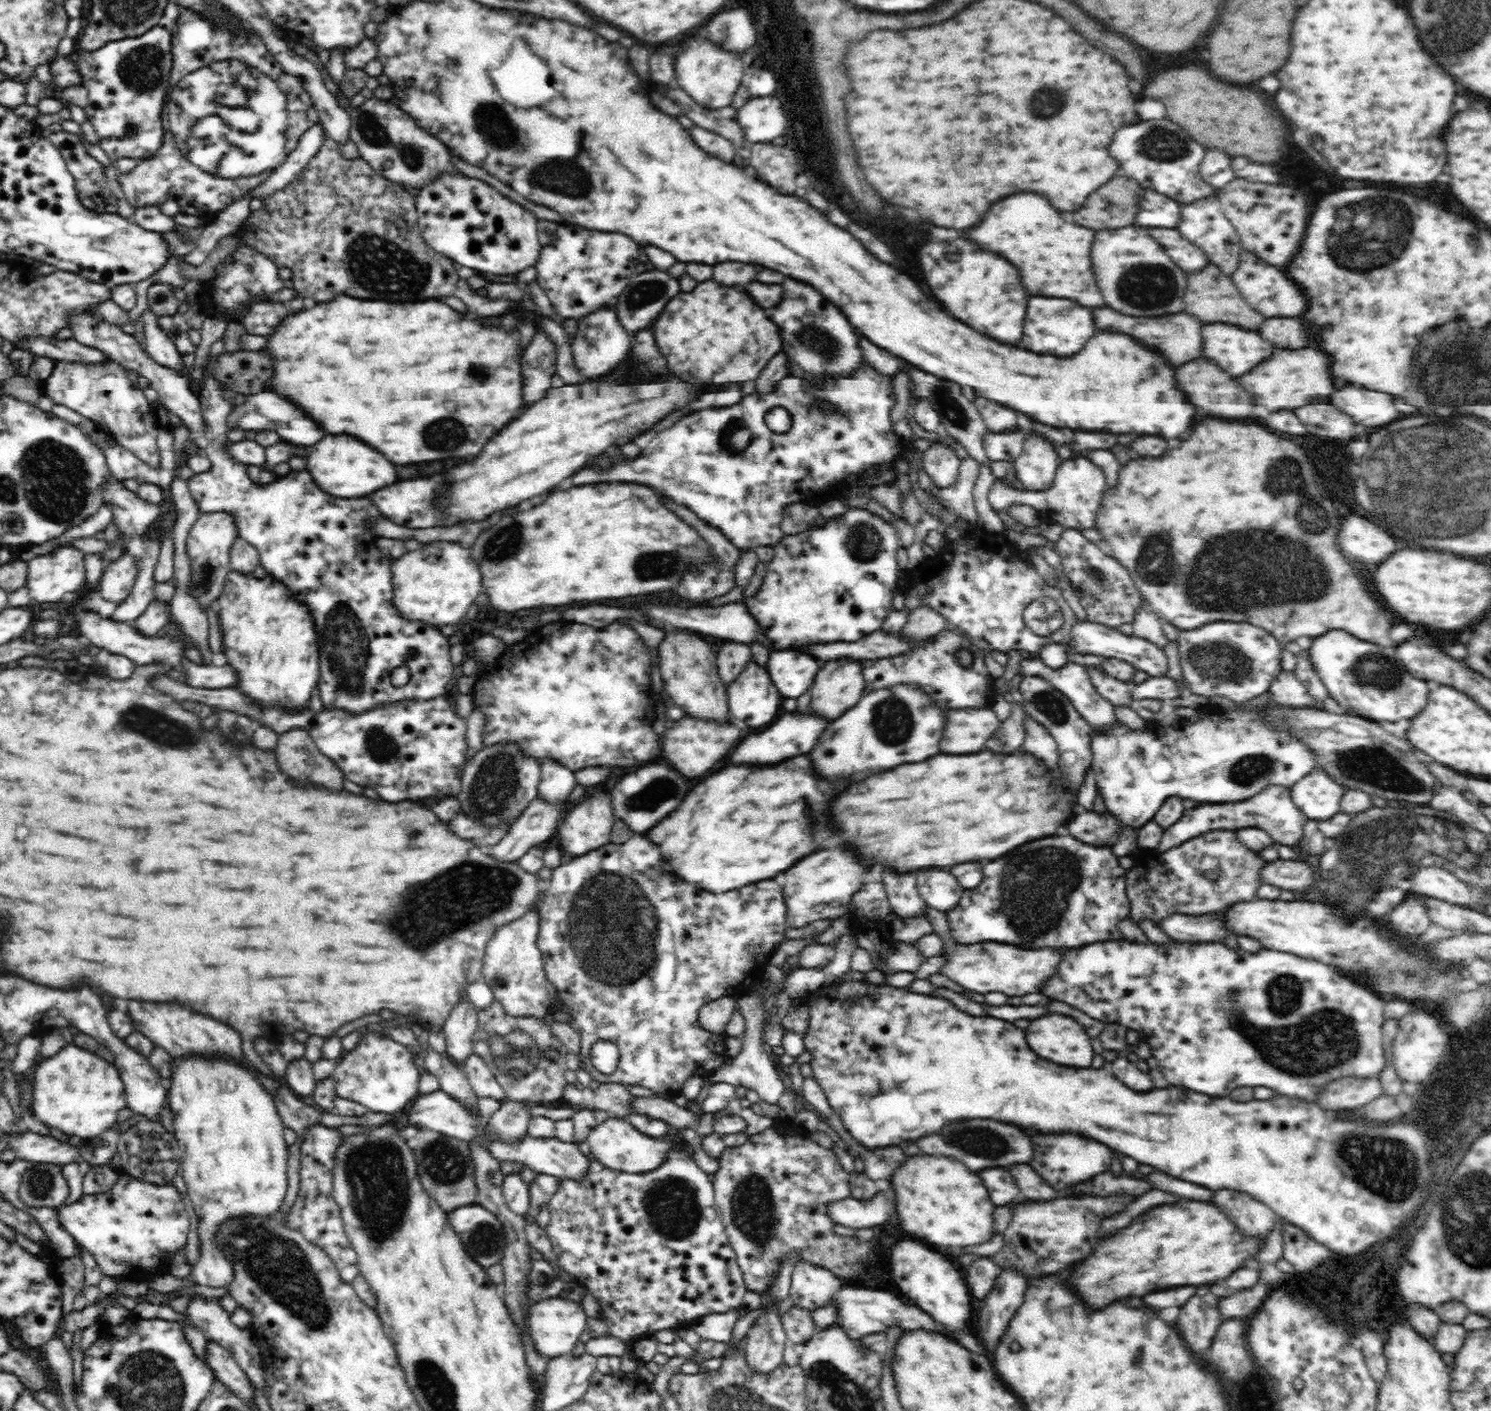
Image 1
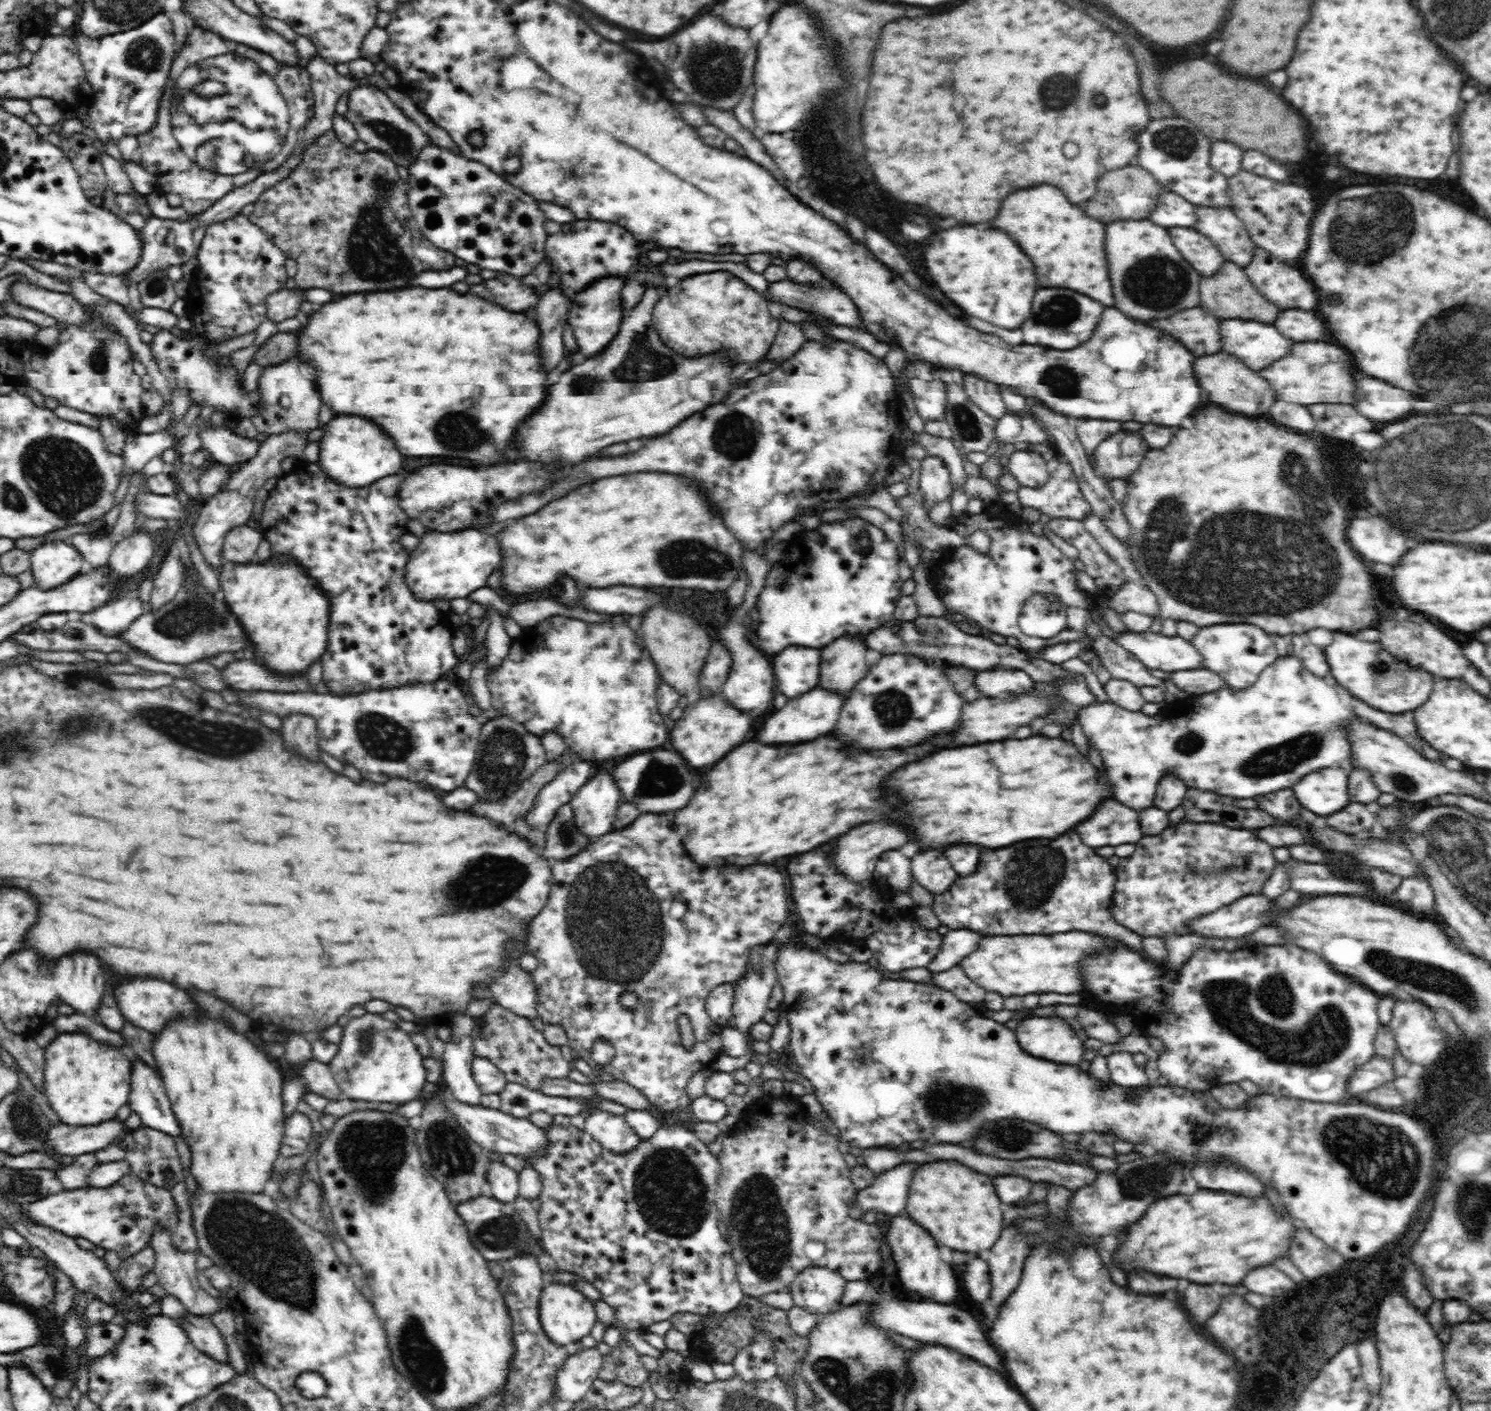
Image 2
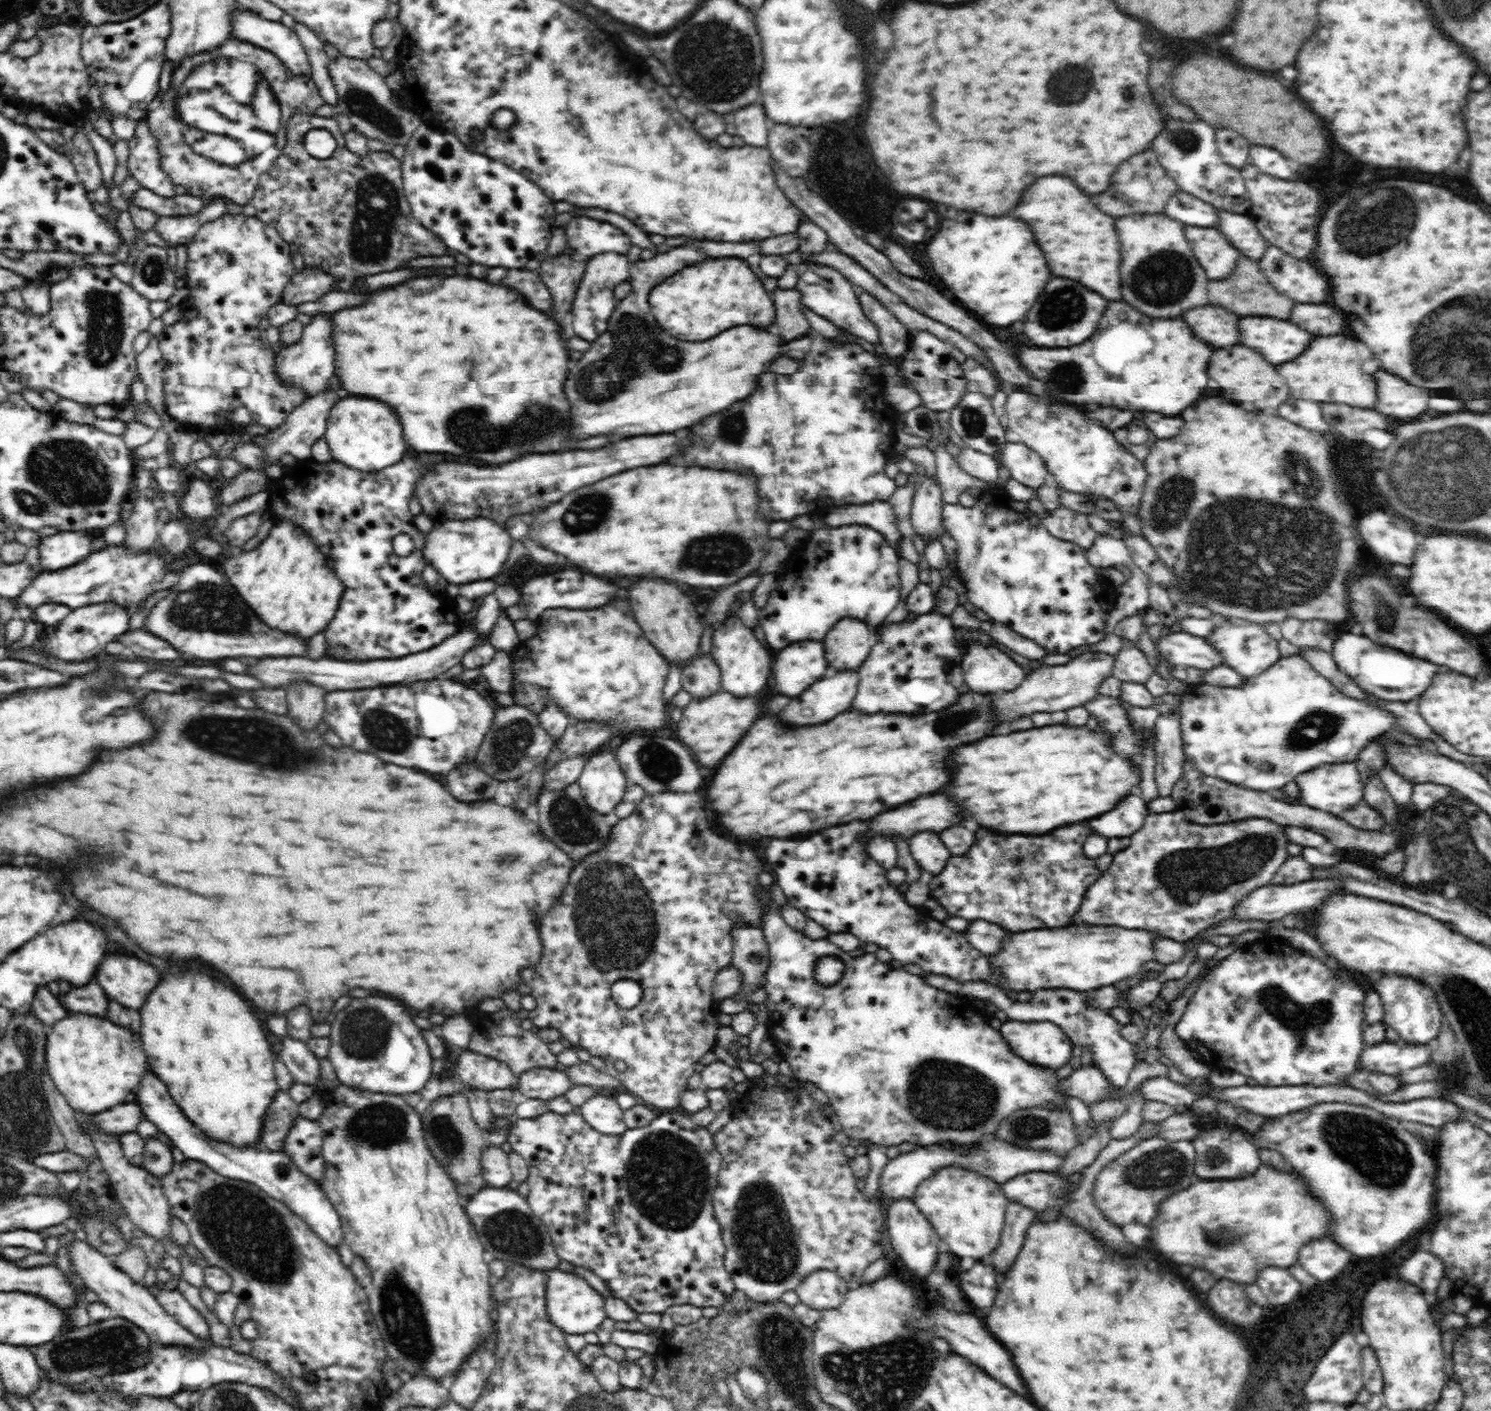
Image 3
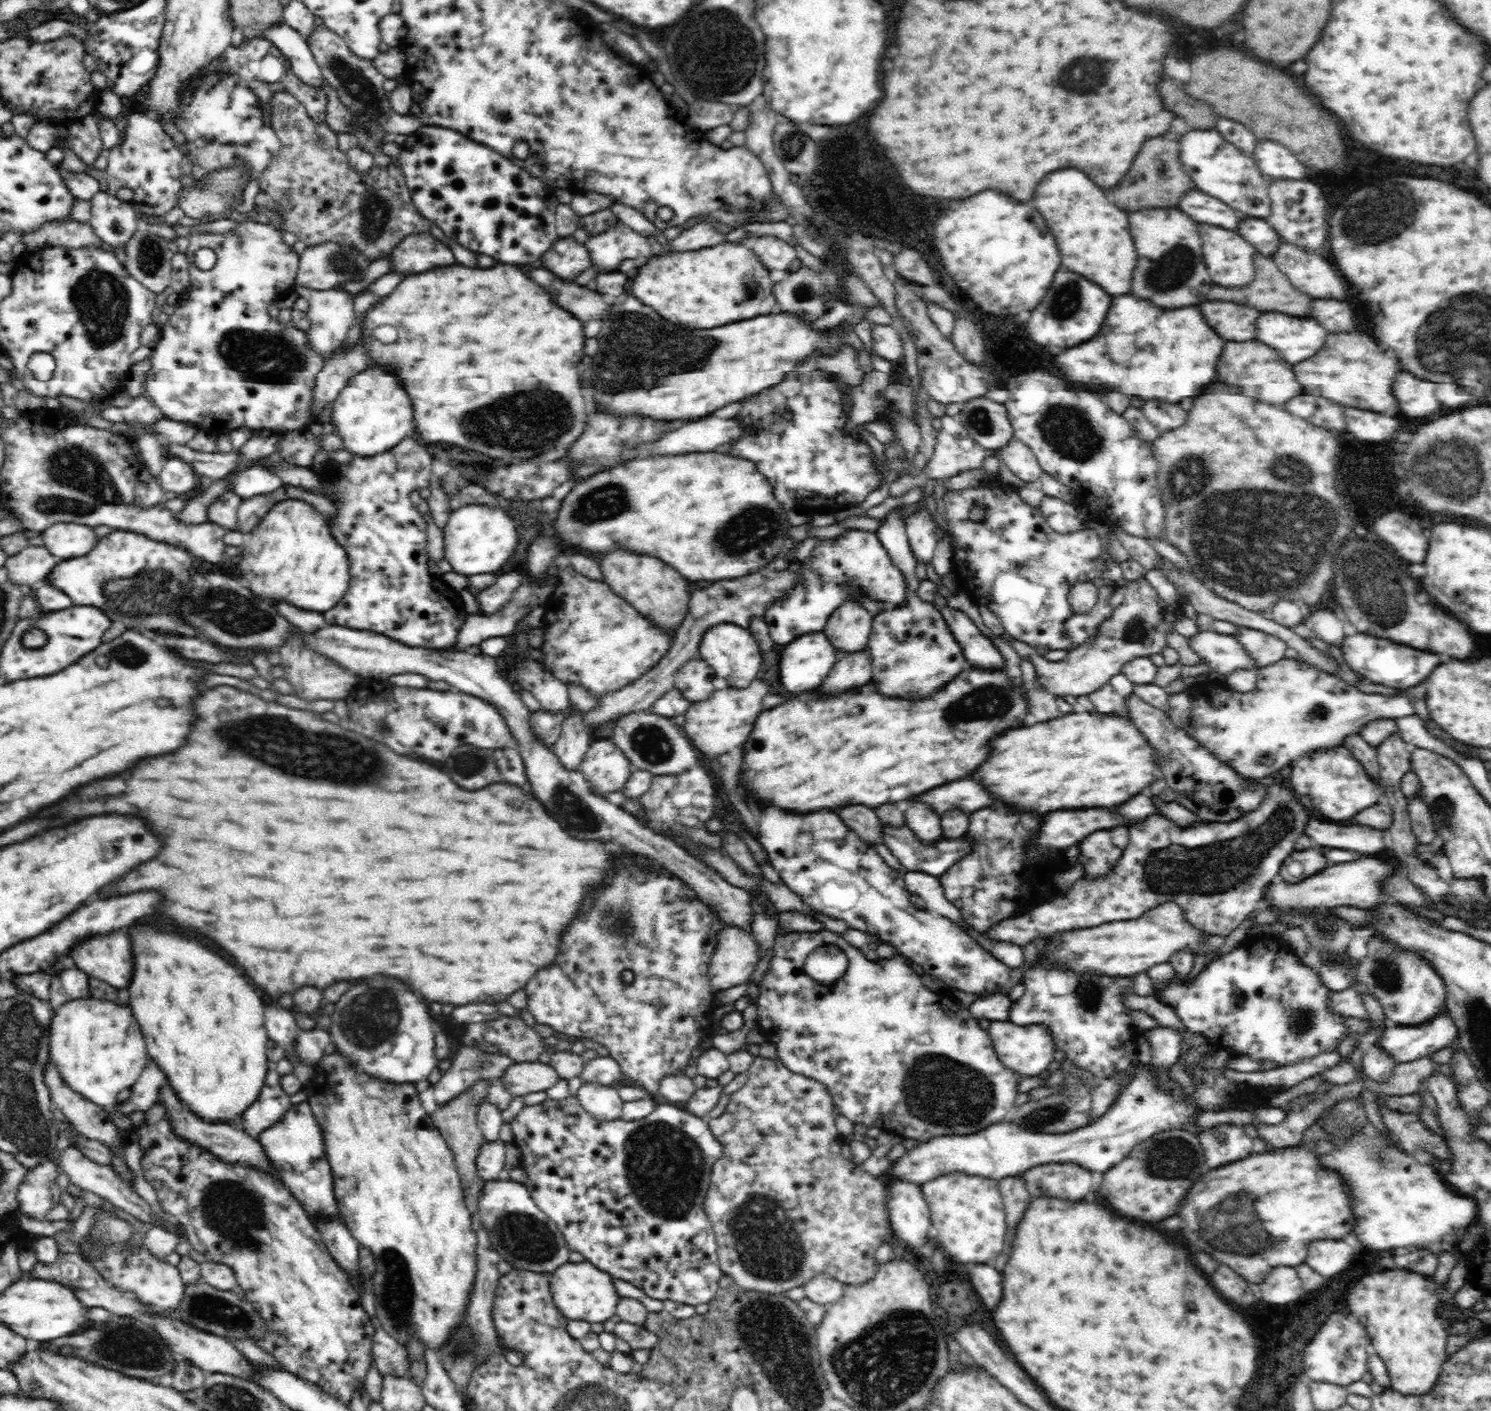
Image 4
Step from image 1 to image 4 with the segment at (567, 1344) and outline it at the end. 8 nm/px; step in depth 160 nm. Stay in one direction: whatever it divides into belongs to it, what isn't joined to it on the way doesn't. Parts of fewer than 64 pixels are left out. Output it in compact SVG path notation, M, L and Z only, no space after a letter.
M591 1261L580 1263L561 1264L554 1272L551 1272L551 1291L554 1293L556 1308L563 1313L567 1320L584 1320L590 1324L612 1318L616 1312L616 1304L620 1297L614 1291L613 1278L603 1269L596 1268Z

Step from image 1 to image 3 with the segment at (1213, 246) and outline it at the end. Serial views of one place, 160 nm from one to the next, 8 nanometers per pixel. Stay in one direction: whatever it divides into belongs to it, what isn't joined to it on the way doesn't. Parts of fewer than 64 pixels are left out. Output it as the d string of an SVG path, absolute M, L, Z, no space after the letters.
M1219 209L1218 215L1219 224L1214 228L1219 229L1239 249L1240 254L1255 261L1264 256L1269 247L1268 241L1260 235L1255 221L1250 216L1231 213L1224 209Z

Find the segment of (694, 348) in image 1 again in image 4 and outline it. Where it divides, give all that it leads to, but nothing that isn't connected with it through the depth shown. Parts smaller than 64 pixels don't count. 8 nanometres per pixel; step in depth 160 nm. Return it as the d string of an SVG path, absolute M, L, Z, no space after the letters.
M726 242L724 246L713 245L704 250L668 252L670 254L666 256L645 258L646 266L638 269L638 276L634 280L634 275L631 275L628 286L628 290L634 292L640 302L652 306L668 322L684 324L688 328L716 328L720 324L780 312L780 305L773 293L775 283L772 284L769 271L744 246Z

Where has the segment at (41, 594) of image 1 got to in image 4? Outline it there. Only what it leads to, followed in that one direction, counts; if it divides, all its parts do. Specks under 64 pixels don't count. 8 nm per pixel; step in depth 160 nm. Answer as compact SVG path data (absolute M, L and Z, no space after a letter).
M69 521L53 524L42 536L46 550L61 561L88 554L98 541L92 527Z

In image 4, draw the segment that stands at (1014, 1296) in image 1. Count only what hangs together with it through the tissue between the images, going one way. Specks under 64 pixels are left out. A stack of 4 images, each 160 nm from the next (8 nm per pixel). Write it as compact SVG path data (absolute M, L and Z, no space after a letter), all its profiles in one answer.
M1020 1176L1003 1178L999 1181L999 1187L1003 1196L1004 1212L1007 1215L1007 1228L1017 1231L1024 1213L1033 1199L1024 1185Z

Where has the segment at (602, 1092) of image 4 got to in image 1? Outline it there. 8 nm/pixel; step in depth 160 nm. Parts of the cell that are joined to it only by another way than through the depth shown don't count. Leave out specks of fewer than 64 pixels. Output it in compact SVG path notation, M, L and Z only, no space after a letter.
M610 1118L589 1132L587 1143L590 1146L591 1158L595 1158L595 1161L608 1169L623 1170L625 1173L649 1173L666 1160L666 1154L678 1141L676 1137L672 1137L672 1133L654 1138L636 1130L625 1120Z

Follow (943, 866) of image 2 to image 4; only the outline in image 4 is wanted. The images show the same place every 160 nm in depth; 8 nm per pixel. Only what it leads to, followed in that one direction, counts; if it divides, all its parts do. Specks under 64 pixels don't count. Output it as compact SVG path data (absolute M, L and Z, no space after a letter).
M912 802L910 810L906 812L906 820L908 820L908 828L916 832L916 838L922 844L934 844L936 840L940 840L942 832L940 832L940 818L924 804Z

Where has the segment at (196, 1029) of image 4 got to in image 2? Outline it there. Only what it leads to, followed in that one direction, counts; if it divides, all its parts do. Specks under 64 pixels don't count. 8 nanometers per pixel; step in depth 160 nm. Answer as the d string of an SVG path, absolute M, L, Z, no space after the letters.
M200 1016L198 1020L180 1020L167 1024L156 1036L153 1036L153 1059L156 1060L156 1069L164 1082L165 1090L170 1100L172 1111L181 1129L181 1134L192 1153L192 1166L188 1176L192 1176L196 1184L203 1185L208 1193L263 1193L266 1184L270 1182L275 1163L280 1156L280 1148L284 1137L285 1116L283 1115L283 1080L280 1070L274 1066L266 1054L256 1048L246 1036L230 1030L224 1022L216 1022L212 1018Z

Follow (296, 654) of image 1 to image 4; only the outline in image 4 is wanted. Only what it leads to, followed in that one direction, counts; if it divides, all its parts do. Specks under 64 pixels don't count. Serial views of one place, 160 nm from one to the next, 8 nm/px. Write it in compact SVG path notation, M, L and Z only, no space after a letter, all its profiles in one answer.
M287 499L275 503L272 509L249 533L243 534L240 546L240 560L237 563L239 574L248 589L262 597L267 604L278 606L288 604L305 612L324 614L336 608L348 590L350 575L347 552L330 535L327 519L310 504L298 499Z

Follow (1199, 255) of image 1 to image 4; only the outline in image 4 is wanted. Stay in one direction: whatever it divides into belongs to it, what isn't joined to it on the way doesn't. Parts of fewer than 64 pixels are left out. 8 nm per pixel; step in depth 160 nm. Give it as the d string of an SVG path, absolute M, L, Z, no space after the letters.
M1199 224L1199 235L1202 236L1202 256L1206 268L1213 284L1220 284L1222 287L1226 286L1244 286L1248 282L1254 280L1254 264L1252 264L1252 258L1254 258L1256 249L1252 247L1252 244L1244 240L1243 236L1240 236L1238 232L1230 230L1224 230L1224 228L1216 228L1211 224Z

